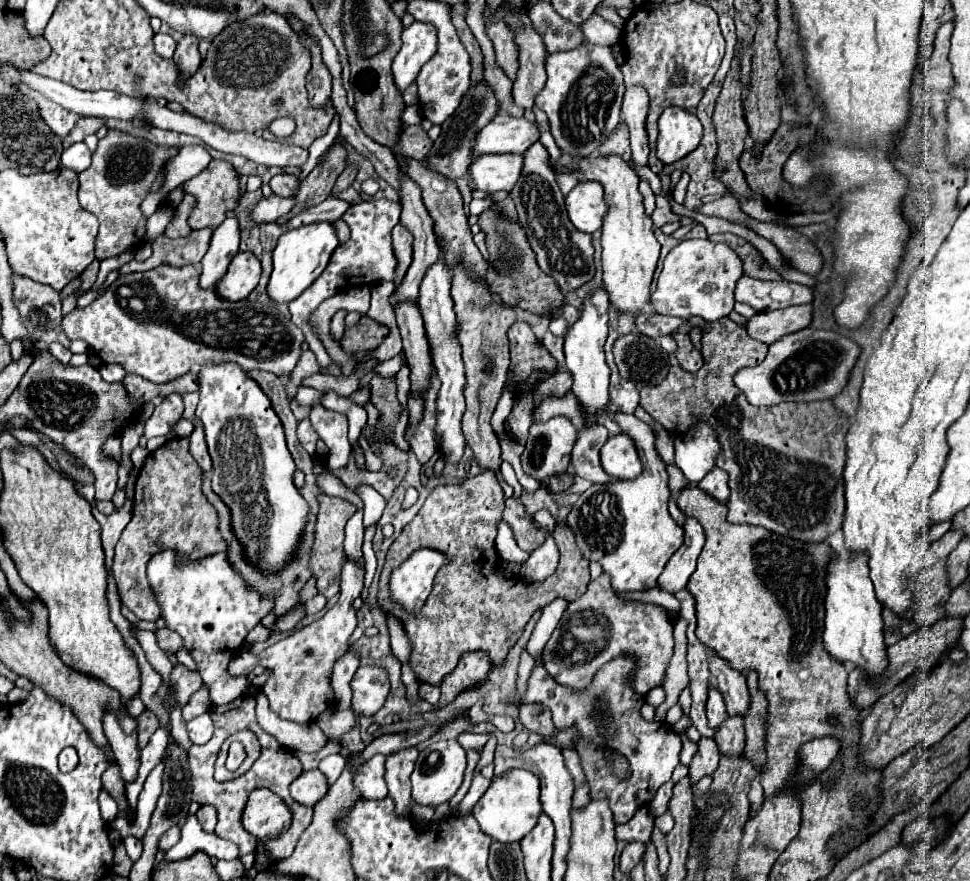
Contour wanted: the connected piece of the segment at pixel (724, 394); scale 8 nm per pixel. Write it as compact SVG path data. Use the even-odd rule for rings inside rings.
M689 318L691 324L707 326L703 334L703 368L699 372L685 372L673 362L667 378L651 388L641 390L641 406L659 422L665 430L675 436L687 434L699 420L707 420L717 432L721 452L715 460L719 468L729 474L729 500L727 500L727 522L731 524L753 524L763 526L771 532L791 536L801 542L823 542L827 536L837 532L843 524L845 496L843 496L843 468L845 468L845 434L851 426L847 414L839 414L831 400L809 402L809 404L777 404L777 408L755 408L747 402L745 394L735 386L733 376L747 366L761 364L767 356L767 344L747 336L745 328L729 318L717 322L705 322L701 318Z

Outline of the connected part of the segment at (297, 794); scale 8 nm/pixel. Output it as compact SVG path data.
M319 770L303 772L293 784L291 784L291 796L303 804L303 806L315 806L325 794L329 792L327 778Z

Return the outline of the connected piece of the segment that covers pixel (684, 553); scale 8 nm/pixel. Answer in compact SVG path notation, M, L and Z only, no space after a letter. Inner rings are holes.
M685 518L683 530L685 530L683 546L671 556L669 564L665 566L663 574L659 576L661 590L667 590L671 594L675 594L679 588L687 586L689 576L695 572L697 558L703 550L703 544L705 544L703 528L697 524L695 518Z

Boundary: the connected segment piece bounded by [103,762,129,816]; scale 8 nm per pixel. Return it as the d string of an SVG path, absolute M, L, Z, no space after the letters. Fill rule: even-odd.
M115 762L103 774L103 788L115 798L115 802L121 808L121 812L129 816L129 806L127 806L127 800L125 800L125 782L123 782L123 778L121 778L119 768L117 768Z

